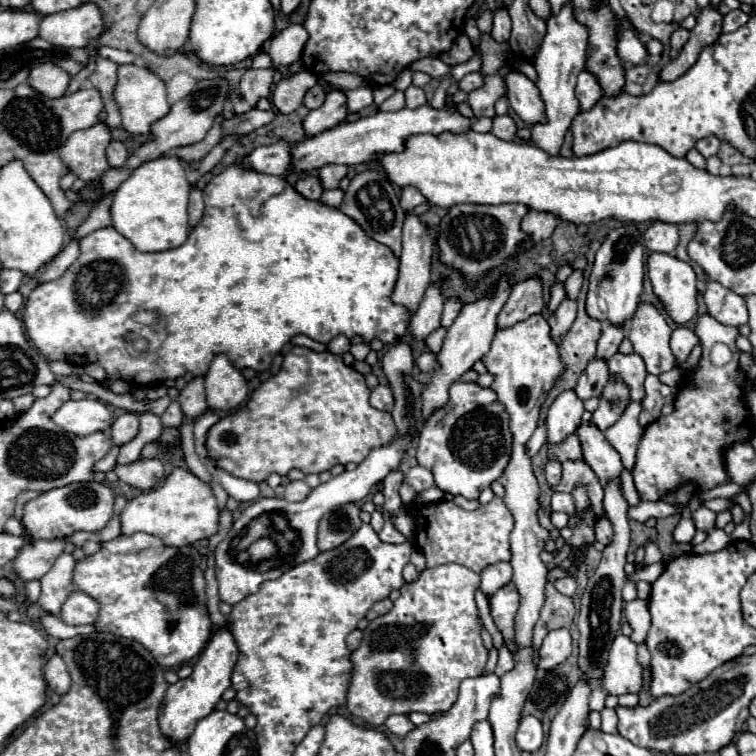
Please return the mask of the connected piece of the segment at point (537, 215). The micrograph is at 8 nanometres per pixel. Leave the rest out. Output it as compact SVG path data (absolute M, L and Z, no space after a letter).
M529 210L529 214L523 218L523 232L529 234L529 244L537 244L539 240L545 240L553 234L557 224L557 218L553 214L543 214L537 210Z

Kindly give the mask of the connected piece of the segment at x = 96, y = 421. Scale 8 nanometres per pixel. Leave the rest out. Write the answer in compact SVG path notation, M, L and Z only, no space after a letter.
M69 400L55 412L53 422L75 436L87 436L111 428L113 414L99 400Z

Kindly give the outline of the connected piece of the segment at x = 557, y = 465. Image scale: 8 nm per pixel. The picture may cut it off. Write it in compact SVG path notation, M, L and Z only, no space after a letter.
M549 458L547 464L545 464L545 476L547 476L547 482L553 486L561 480L561 462L557 458Z

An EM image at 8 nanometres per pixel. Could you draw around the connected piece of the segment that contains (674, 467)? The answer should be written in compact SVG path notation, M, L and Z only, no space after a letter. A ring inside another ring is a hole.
M705 314L699 316L695 334L701 338L703 348L699 366L691 376L687 376L687 384L681 386L673 414L661 416L657 422L649 424L639 442L633 480L643 500L659 500L661 494L675 490L685 480L695 480L701 490L709 490L721 482L727 482L723 450L753 436L753 420L739 386L739 350L735 348L739 330L735 326L719 324L715 318ZM717 342L723 342L735 350L733 360L725 366L713 366L709 360L709 350Z

